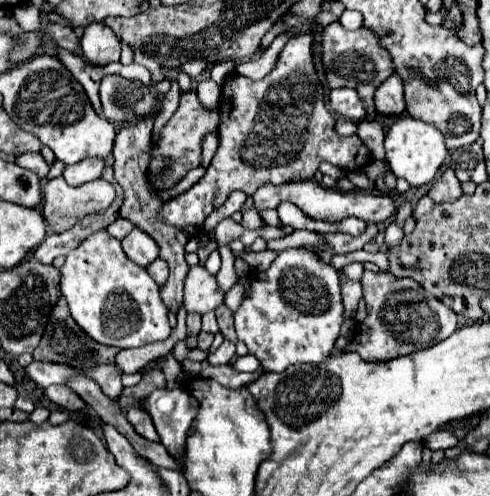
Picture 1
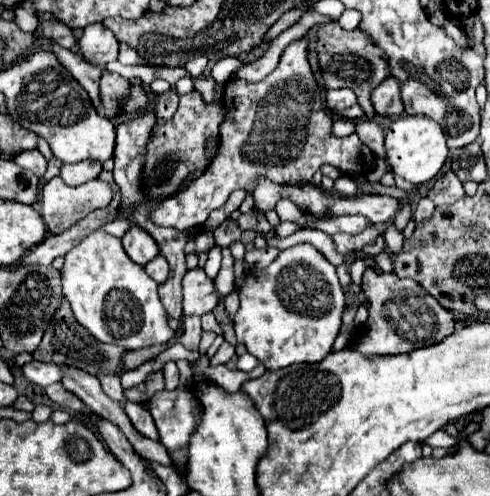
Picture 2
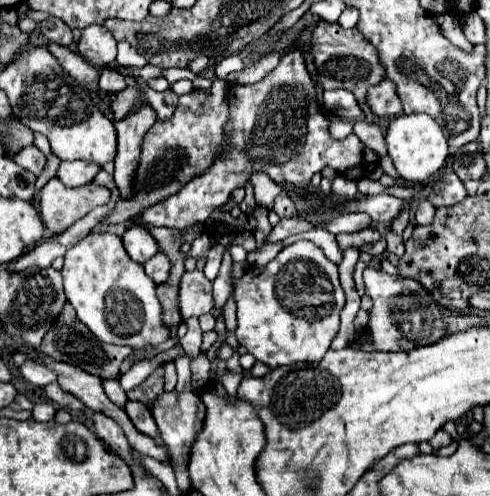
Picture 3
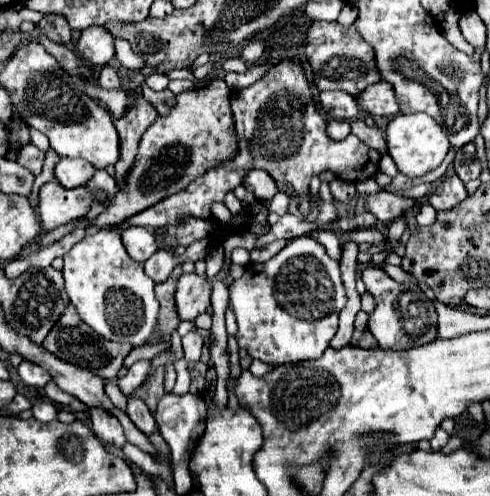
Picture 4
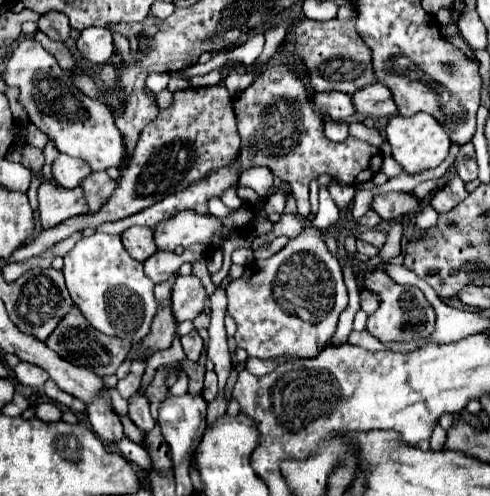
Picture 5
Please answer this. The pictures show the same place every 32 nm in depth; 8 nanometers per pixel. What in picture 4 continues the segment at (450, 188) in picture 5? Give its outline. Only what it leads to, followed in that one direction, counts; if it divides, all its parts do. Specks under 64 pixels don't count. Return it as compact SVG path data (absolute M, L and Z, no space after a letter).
M452 174L434 186L432 194L428 196L428 202L436 210L444 210L444 208L452 208L452 206L460 204L466 196L468 196L468 192L464 188L464 182L456 174Z

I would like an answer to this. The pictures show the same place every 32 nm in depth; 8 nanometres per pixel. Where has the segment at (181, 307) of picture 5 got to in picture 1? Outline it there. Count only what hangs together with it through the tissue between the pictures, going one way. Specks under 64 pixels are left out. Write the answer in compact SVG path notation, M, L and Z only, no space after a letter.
M192 266L184 284L184 306L188 312L206 314L224 302L224 290L218 286L216 276L204 266Z

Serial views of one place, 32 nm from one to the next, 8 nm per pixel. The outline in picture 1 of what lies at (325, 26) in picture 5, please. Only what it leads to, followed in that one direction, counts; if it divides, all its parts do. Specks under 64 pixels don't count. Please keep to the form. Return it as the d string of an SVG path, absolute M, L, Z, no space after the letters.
M334 22L322 30L322 60L326 68L326 76L330 82L330 88L354 88L362 100L368 104L368 110L374 112L372 96L376 88L394 74L394 62L386 48L380 46L380 38L368 30L358 28L354 32L346 30L340 22Z

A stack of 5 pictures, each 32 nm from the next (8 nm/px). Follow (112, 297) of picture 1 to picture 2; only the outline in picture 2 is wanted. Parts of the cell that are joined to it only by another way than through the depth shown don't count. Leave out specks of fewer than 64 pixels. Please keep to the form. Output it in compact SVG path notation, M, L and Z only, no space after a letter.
M104 230L92 232L66 254L66 262L60 272L62 272L62 294L70 302L74 318L96 340L104 344L116 344L128 350L136 350L150 344L164 344L174 336L174 330L168 326L166 308L158 298L158 284L146 274L142 266L134 264L128 258L128 254L122 248L122 242L116 236L110 236Z

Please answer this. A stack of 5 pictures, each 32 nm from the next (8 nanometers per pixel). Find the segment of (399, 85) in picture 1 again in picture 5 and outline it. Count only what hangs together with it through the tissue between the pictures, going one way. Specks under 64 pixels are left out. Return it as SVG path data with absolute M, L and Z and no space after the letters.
M376 82L376 84L370 84L368 88L362 88L352 98L354 98L358 114L362 114L362 116L380 118L380 116L394 116L398 112L398 106L392 98L390 88L382 82Z

